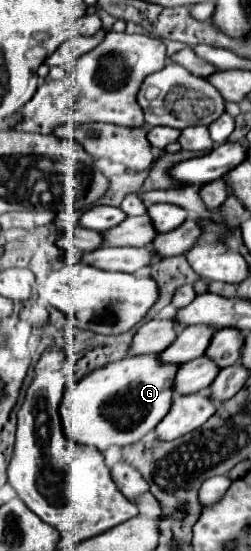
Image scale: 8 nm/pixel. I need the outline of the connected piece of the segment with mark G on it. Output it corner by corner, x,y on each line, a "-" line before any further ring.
140,355
140,357
126,357
114,363
108,363
102,369
96,369
92,375
82,379
74,389
66,389
60,417
68,439
80,445
92,445
100,451
106,451
110,445
126,447
140,441
148,431
152,431
162,417
170,409
172,399
172,373
176,373
176,365
164,365
158,361
158,355

